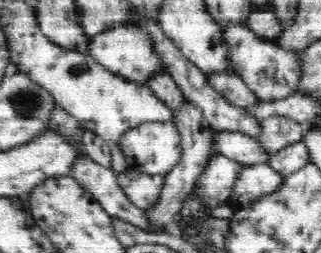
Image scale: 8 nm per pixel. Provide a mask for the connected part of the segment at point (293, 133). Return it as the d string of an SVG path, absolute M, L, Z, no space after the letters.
M267 117L260 125L262 127L257 143L267 152L275 154L283 147L302 141L305 128L299 123L286 117Z

